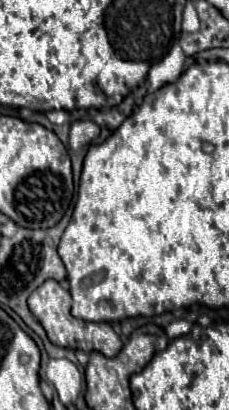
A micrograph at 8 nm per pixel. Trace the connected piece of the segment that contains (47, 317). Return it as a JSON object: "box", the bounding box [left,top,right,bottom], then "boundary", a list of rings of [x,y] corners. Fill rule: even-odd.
{"box":[29,279,123,357],"boundary":[[[49,279],[45,281],[41,287],[37,287],[31,297],[29,297],[29,309],[31,313],[39,319],[39,323],[43,325],[47,337],[51,343],[59,345],[59,347],[65,347],[65,349],[83,350],[87,353],[92,351],[99,351],[103,353],[105,357],[115,357],[121,347],[123,347],[123,341],[119,339],[119,335],[111,329],[109,323],[95,323],[86,322],[83,320],[71,317],[69,309],[71,309],[71,295],[69,291],[65,291],[57,281]]]}

